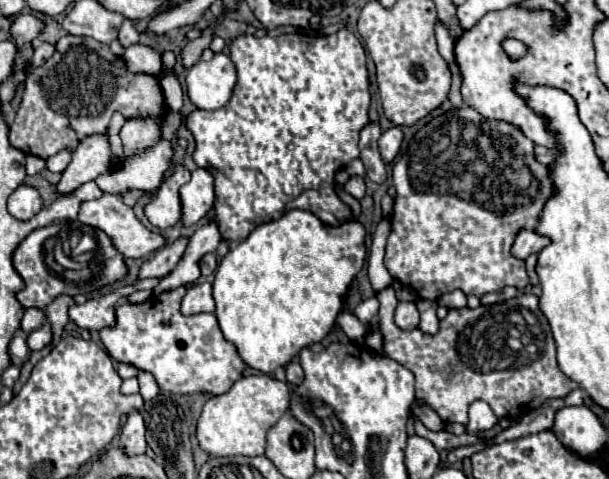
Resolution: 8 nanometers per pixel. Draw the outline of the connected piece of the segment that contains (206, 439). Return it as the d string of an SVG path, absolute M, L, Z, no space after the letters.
M252 374L234 382L234 386L220 396L212 396L198 418L196 440L208 456L262 456L266 448L266 432L288 410L290 390L268 374Z

